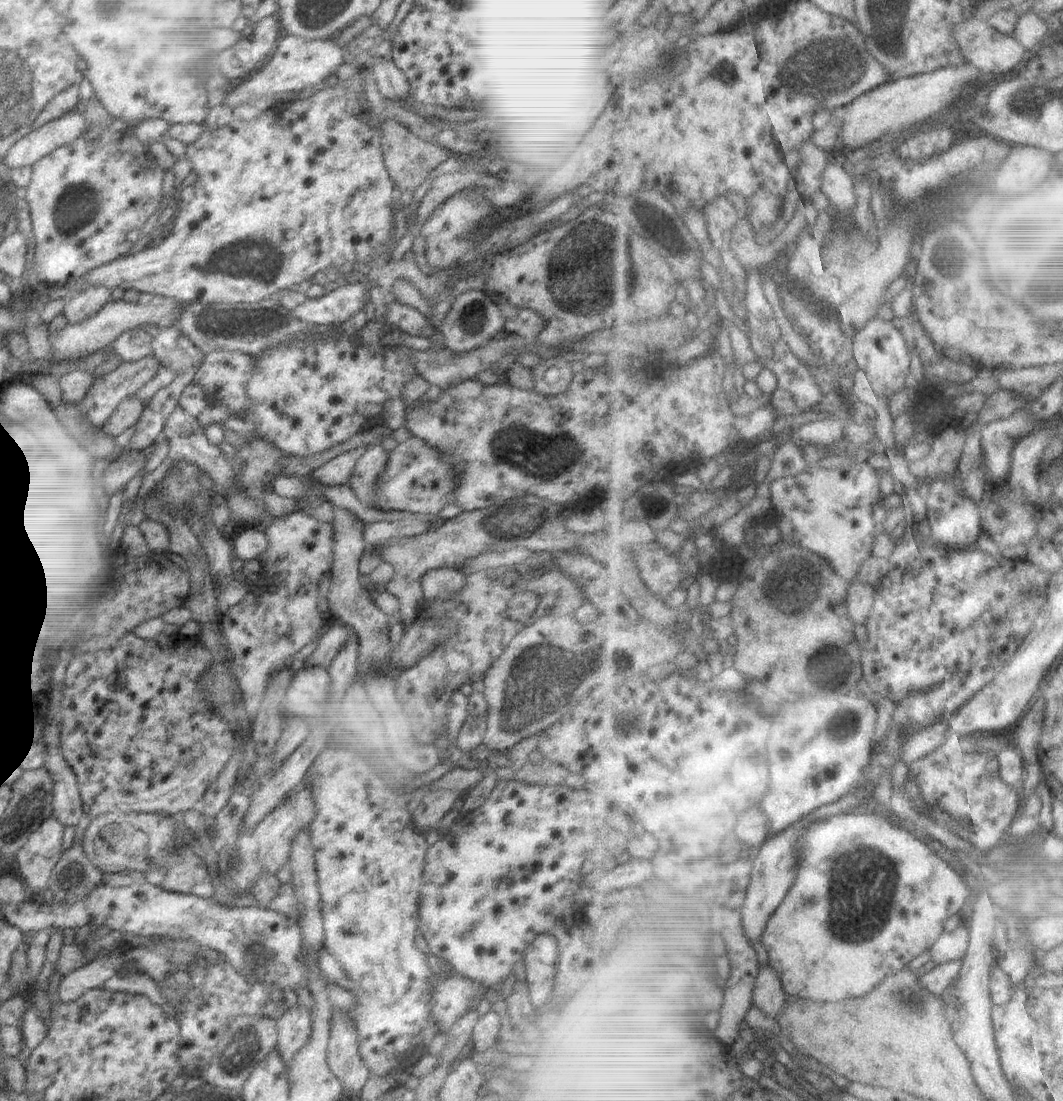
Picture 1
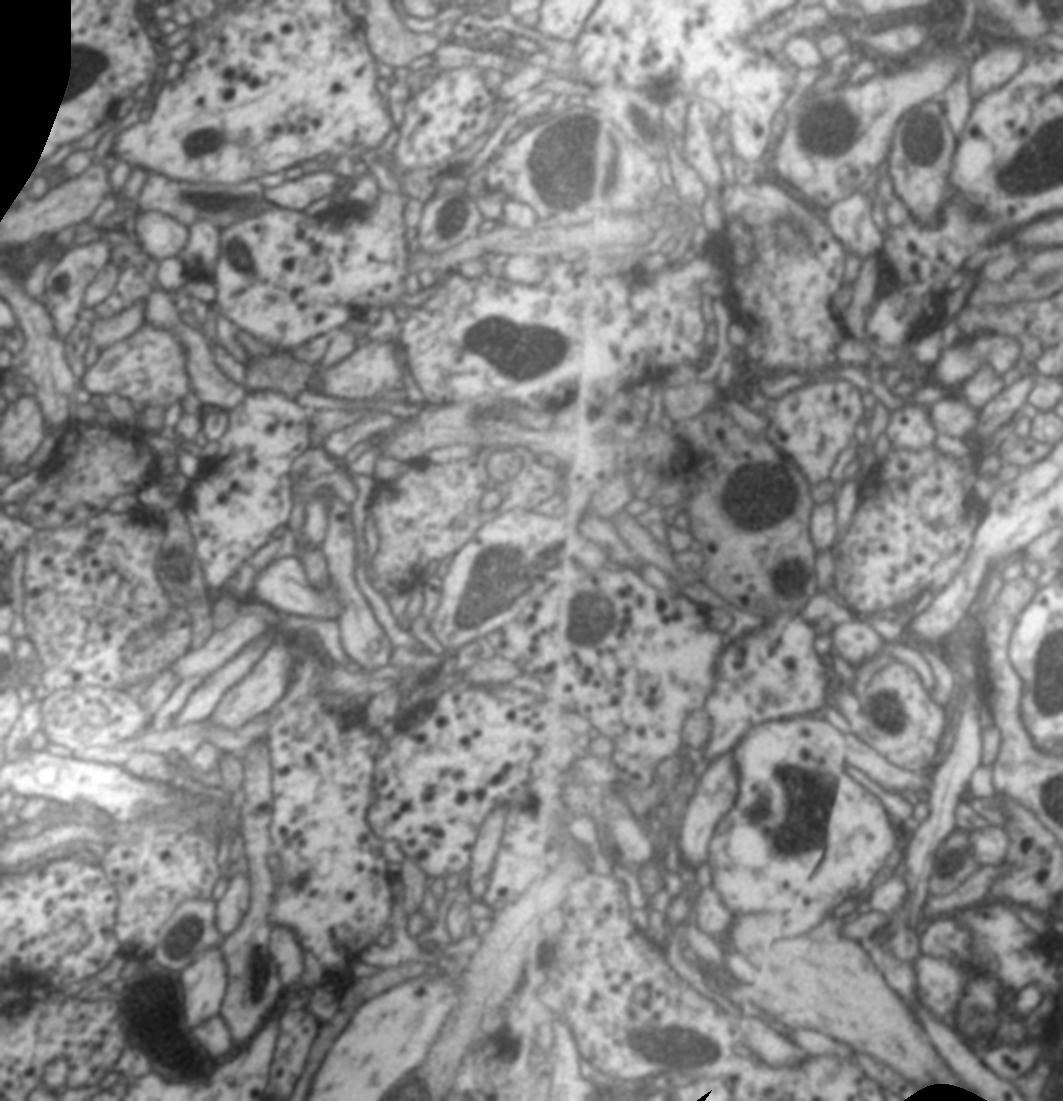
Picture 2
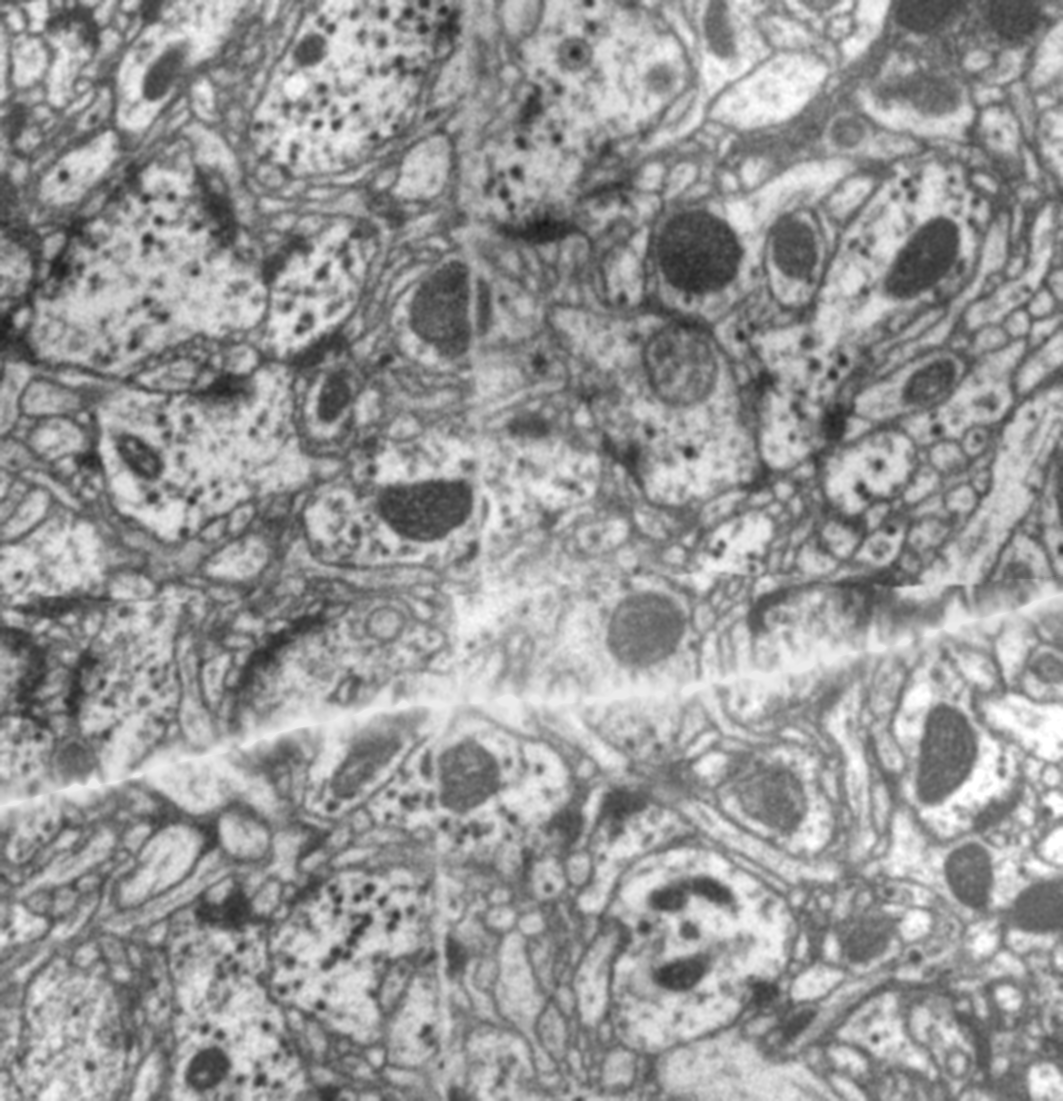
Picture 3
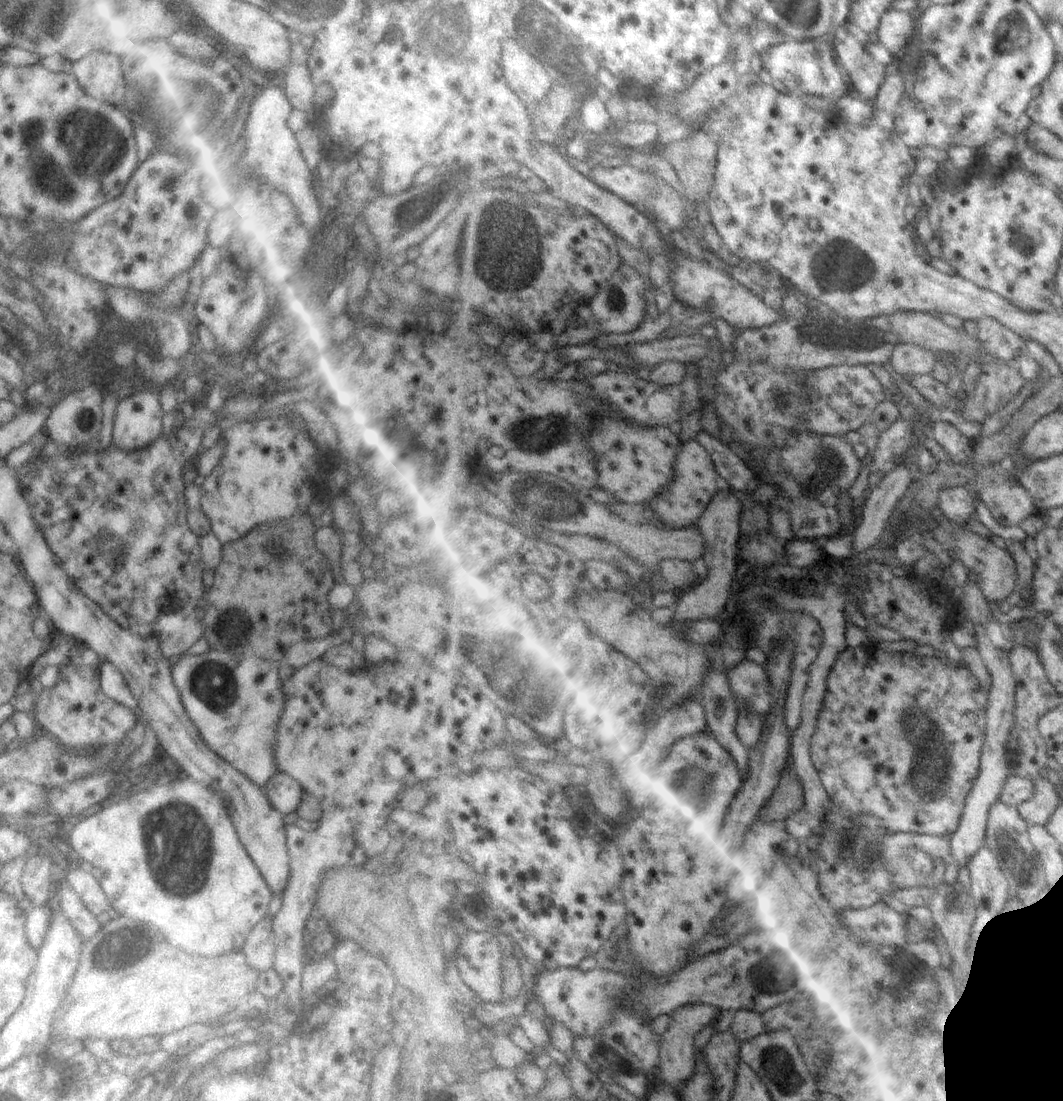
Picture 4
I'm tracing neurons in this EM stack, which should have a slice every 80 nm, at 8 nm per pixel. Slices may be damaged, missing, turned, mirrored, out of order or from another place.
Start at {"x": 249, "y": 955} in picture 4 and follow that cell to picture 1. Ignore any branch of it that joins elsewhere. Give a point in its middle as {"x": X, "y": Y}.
{"x": 769, "y": 997}

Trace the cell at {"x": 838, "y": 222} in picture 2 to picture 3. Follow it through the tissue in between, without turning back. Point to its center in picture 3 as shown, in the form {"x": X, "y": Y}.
{"x": 733, "y": 332}

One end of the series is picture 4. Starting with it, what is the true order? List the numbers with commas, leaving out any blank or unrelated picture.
4, 1, 2, 3

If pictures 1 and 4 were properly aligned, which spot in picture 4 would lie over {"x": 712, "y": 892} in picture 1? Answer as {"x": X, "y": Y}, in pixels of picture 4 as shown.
{"x": 323, "y": 865}

